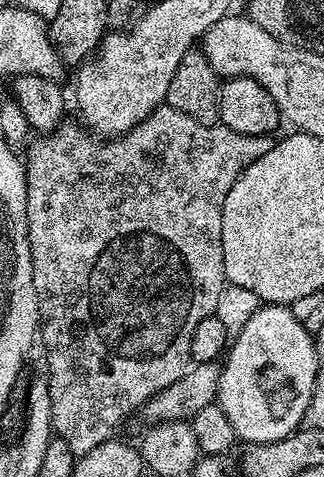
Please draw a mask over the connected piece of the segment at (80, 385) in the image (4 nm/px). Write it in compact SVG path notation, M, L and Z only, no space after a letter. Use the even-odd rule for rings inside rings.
M162 104L154 112L150 112L150 116L130 128L130 132L119 137L109 137L107 140L93 136L79 121L76 122L65 120L50 133L31 139L27 147L29 150L28 158L26 154L24 175L28 185L26 220L30 260L34 292L40 309L38 338L41 343L44 341L44 354L48 357L46 377L50 384L52 428L59 438L70 444L76 457L81 458L92 448L98 448L98 444L113 441L117 437L116 429L131 414L135 415L145 402L162 392L162 388L170 388L170 384L182 380L184 373L193 365L190 340L194 336L194 328L202 320L215 315L218 296L222 296L226 285L222 256L222 208L226 204L226 196L230 188L234 188L238 176L242 176L242 172L250 168L254 160L270 152L274 138L272 134L243 134L234 132L223 124L200 122L167 104Z

